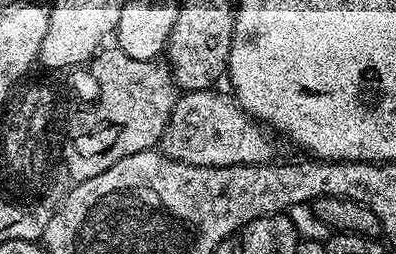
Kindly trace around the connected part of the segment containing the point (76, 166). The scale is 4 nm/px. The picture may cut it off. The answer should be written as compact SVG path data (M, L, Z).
M117 46L106 47L93 57L89 69L97 76L101 89L101 102L95 114L81 114L75 118L75 126L71 130L71 140L65 144L67 152L65 164L70 173L72 183L84 182L99 176L115 163L119 163L125 156L135 155L137 152L154 149L164 134L168 121L172 116L177 97L177 87L172 80L170 69L160 61L139 61L124 54Z

